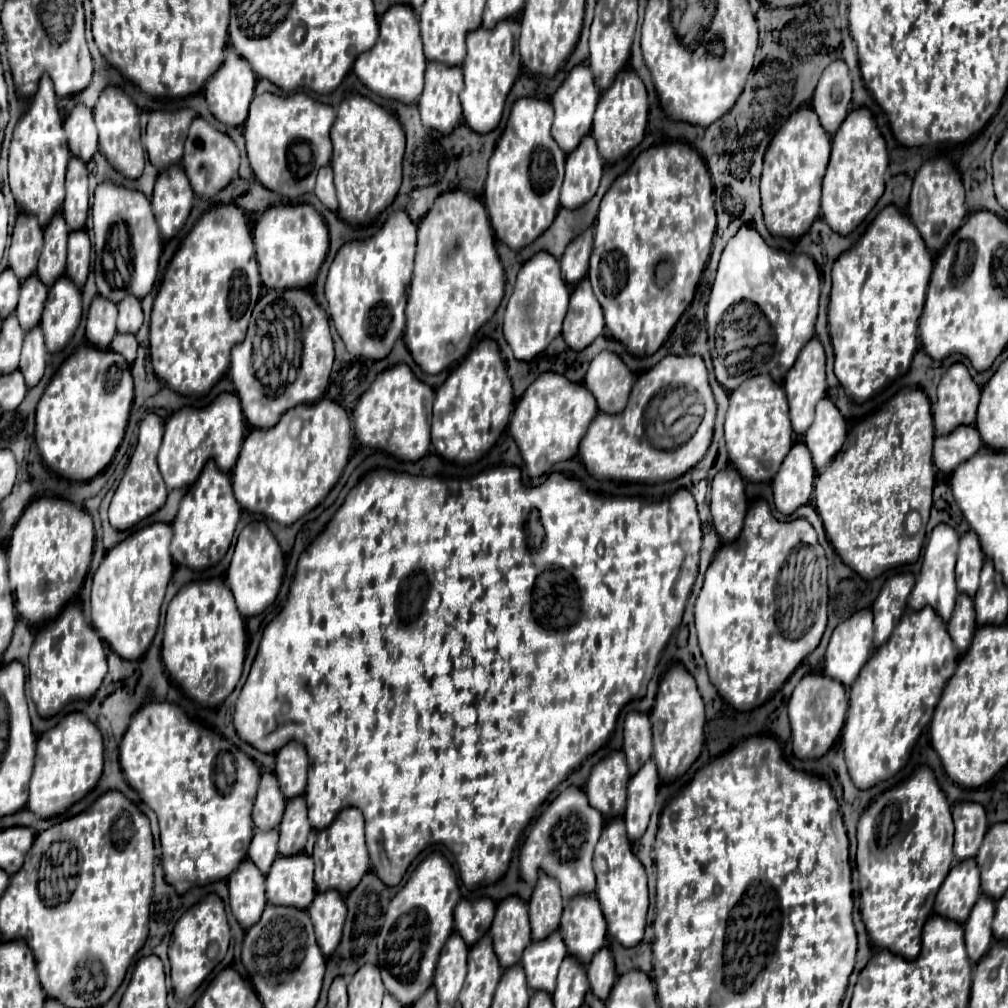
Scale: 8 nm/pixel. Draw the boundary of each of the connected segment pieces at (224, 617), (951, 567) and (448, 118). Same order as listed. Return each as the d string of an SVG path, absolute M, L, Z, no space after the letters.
M221 580L185 584L167 608L163 636L163 664L171 678L201 706L219 706L235 688L245 660L245 620L235 610L231 588Z
M937 524L929 536L929 542L925 546L923 554L923 566L919 572L919 578L915 582L915 588L911 590L907 604L913 610L921 610L923 606L933 606L943 620L951 618L955 596L957 596L955 566L957 561L957 546L959 546L959 534L949 524Z
M429 62L425 70L425 88L417 100L421 122L429 128L439 130L441 134L449 134L461 122L461 90L461 66Z

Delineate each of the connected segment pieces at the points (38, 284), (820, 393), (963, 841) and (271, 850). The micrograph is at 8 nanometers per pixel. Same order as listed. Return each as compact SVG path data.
M37 274L21 282L21 294L19 294L19 304L17 304L17 318L23 330L31 330L31 326L37 326L41 320L43 312L43 302L47 298L47 286L39 280Z
M811 338L811 342L807 342L807 346L803 346L803 350L799 352L799 358L795 360L795 366L791 366L791 370L787 372L787 378L783 380L783 388L789 400L789 416L791 416L791 424L793 430L797 434L803 434L811 422L813 422L813 412L815 412L815 404L825 396L827 392L827 384L825 384L825 350L819 338Z
M957 802L953 804L955 822L955 856L957 860L975 858L983 834L987 830L985 808L979 802Z
M255 830L255 836L253 836L251 846L249 846L249 860L253 860L255 866L263 874L269 872L271 862L279 856L277 840L279 840L277 830Z

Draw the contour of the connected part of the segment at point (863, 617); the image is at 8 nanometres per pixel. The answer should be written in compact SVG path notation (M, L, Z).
M869 608L843 620L831 634L825 652L825 674L845 686L853 684L873 652L873 630Z

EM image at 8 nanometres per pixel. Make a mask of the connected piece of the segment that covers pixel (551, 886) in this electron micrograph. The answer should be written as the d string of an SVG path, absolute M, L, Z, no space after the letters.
M539 874L539 882L533 888L529 900L529 918L533 940L547 938L553 930L559 928L559 918L563 912L563 896L559 894L559 882Z

